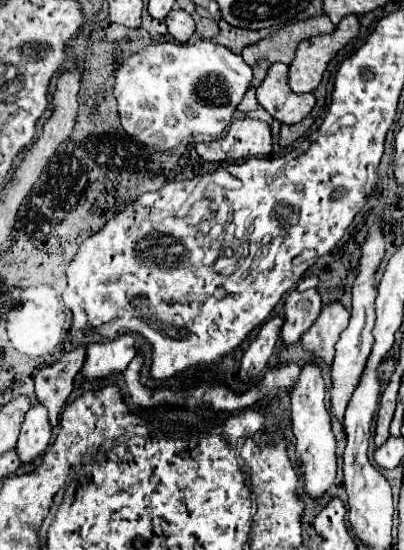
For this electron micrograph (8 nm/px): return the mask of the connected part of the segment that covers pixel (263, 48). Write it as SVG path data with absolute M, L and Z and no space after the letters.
M314 16L308 20L300 20L294 24L286 24L272 36L250 44L242 50L244 62L252 68L254 78L252 86L258 86L262 82L262 76L266 74L266 68L274 62L288 64L290 58L294 58L294 48L300 40L306 40L310 36L332 32L334 24L330 24L328 16Z

